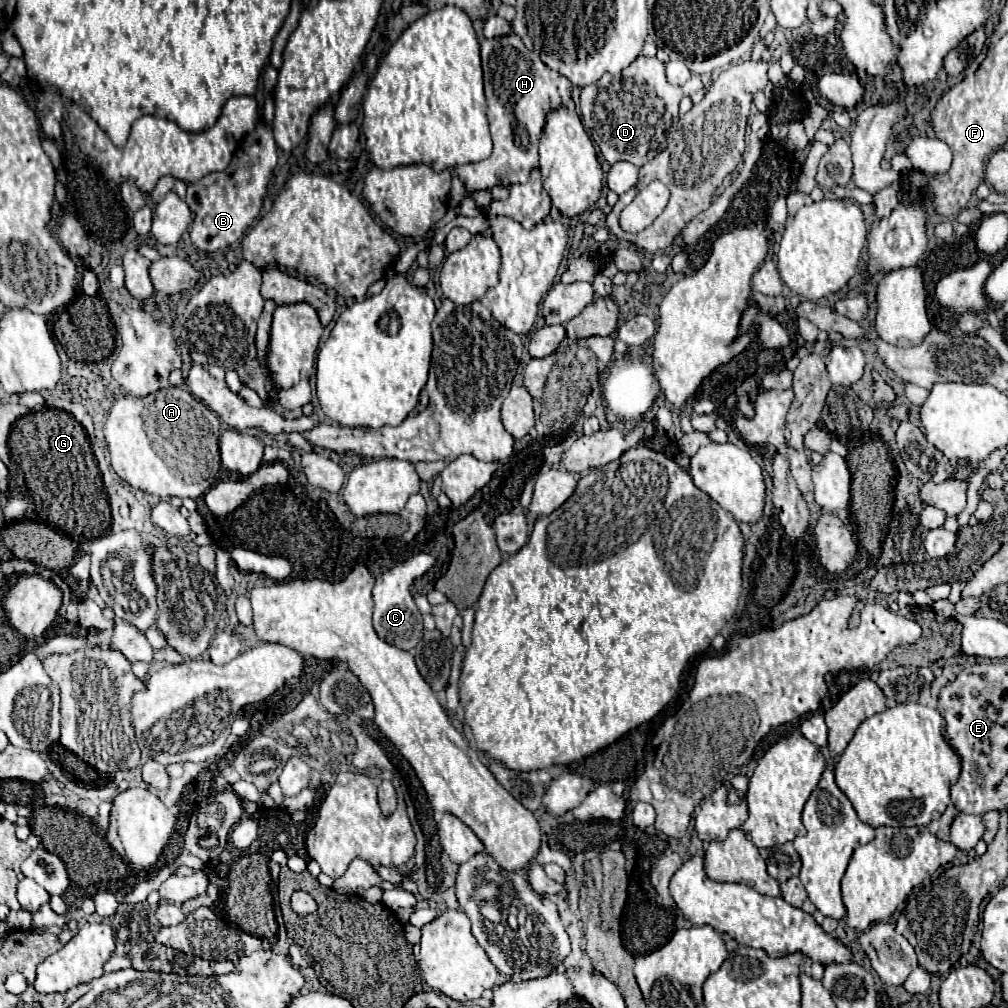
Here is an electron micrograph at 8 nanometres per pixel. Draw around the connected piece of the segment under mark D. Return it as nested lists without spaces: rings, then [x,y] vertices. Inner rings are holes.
[[[638,56],[618,78],[608,76],[608,80],[582,88],[582,124],[592,142],[600,146],[608,164],[626,160],[644,166],[668,146],[668,134],[678,124],[678,104],[682,96],[682,88],[666,80],[664,64],[658,58]]]

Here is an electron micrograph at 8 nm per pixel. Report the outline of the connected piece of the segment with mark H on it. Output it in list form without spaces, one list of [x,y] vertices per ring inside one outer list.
[[[514,34],[496,40],[484,38],[480,50],[484,68],[484,90],[488,100],[486,118],[490,122],[494,150],[490,158],[482,162],[454,168],[456,176],[466,184],[470,192],[526,182],[530,170],[538,166],[538,138],[542,132],[542,122],[548,110],[564,106],[572,90],[566,78],[562,78],[556,70],[550,70]]]

